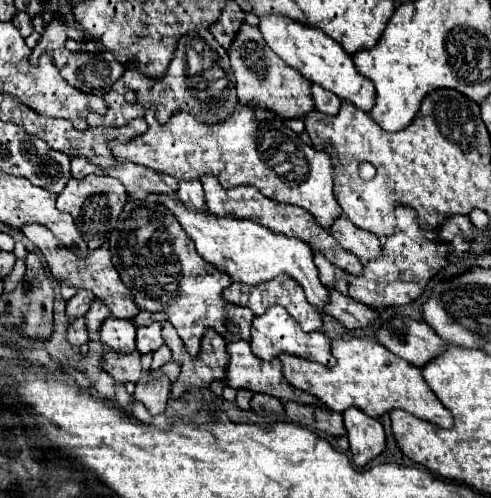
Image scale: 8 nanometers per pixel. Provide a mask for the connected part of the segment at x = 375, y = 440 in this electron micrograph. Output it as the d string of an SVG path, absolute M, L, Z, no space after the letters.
M348 408L342 416L348 430L354 464L362 468L370 460L374 460L378 454L384 452L386 448L384 428L378 420L366 416L362 410L356 410L356 408Z

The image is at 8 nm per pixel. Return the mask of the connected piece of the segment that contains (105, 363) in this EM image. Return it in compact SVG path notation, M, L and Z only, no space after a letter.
M104 352L102 360L100 360L100 368L104 372L108 372L118 384L126 384L132 382L136 384L138 378L142 378L142 366L140 366L140 354L114 354L114 352Z

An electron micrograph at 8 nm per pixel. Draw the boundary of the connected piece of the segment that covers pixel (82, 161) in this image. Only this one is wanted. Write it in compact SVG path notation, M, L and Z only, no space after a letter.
M72 158L72 164L70 164L72 178L84 178L92 172L94 172L94 166L90 166L90 162L86 162L86 158Z

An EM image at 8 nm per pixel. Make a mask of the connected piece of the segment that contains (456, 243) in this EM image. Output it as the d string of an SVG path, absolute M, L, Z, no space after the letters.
M452 216L446 220L446 224L442 224L438 240L444 244L454 246L454 250L458 250L460 254L466 254L470 250L470 244L474 240L474 232L472 232L472 222L468 220L468 216Z

